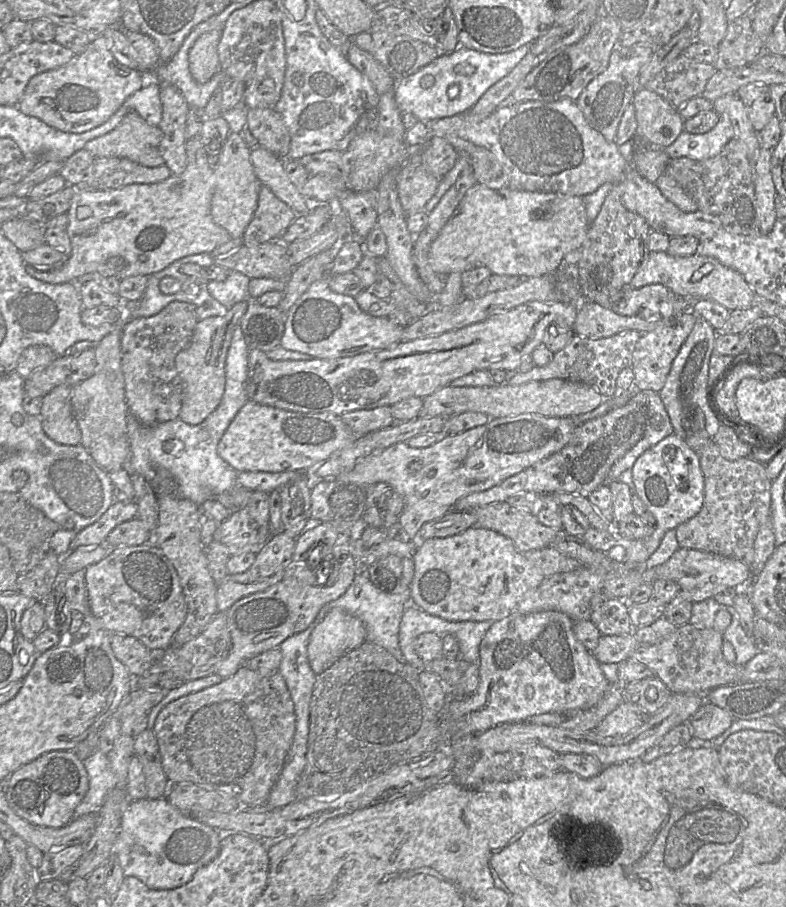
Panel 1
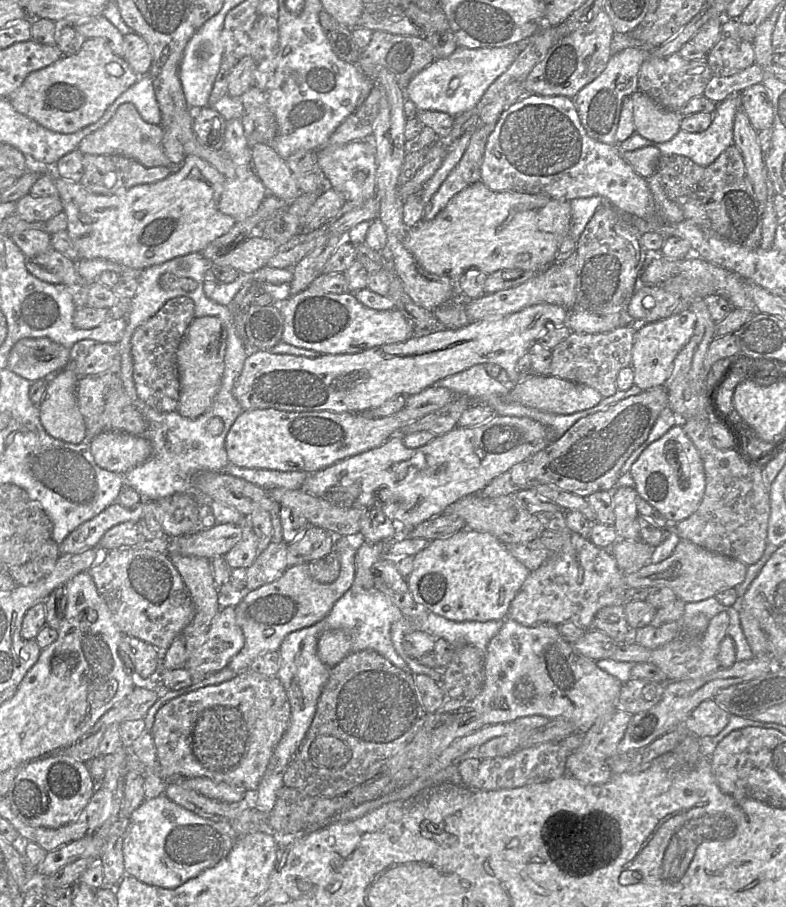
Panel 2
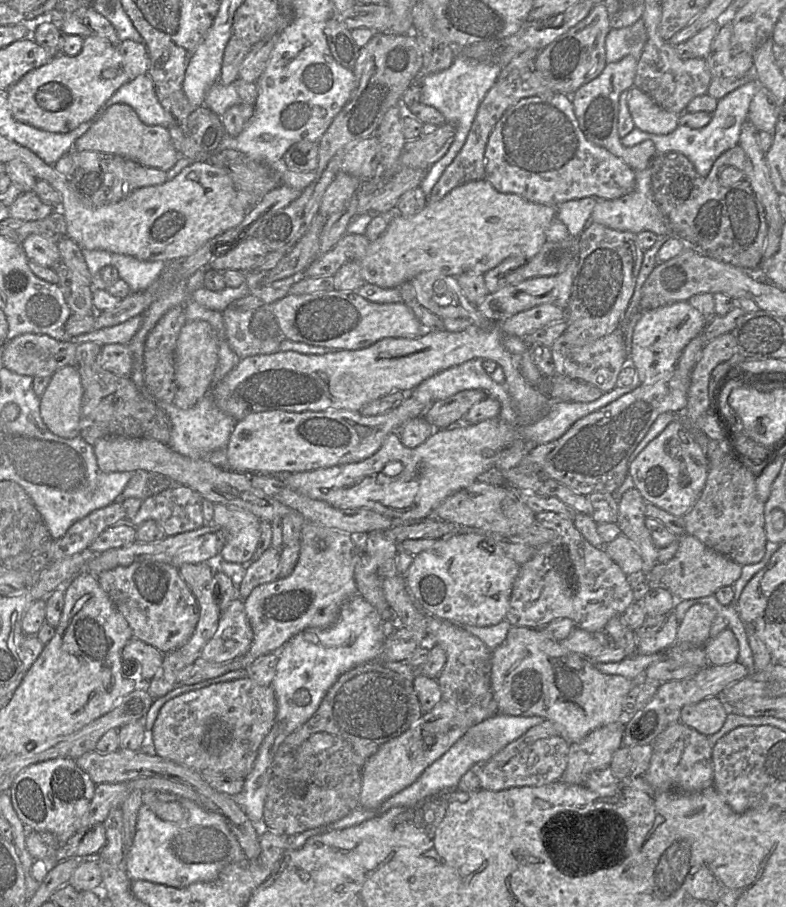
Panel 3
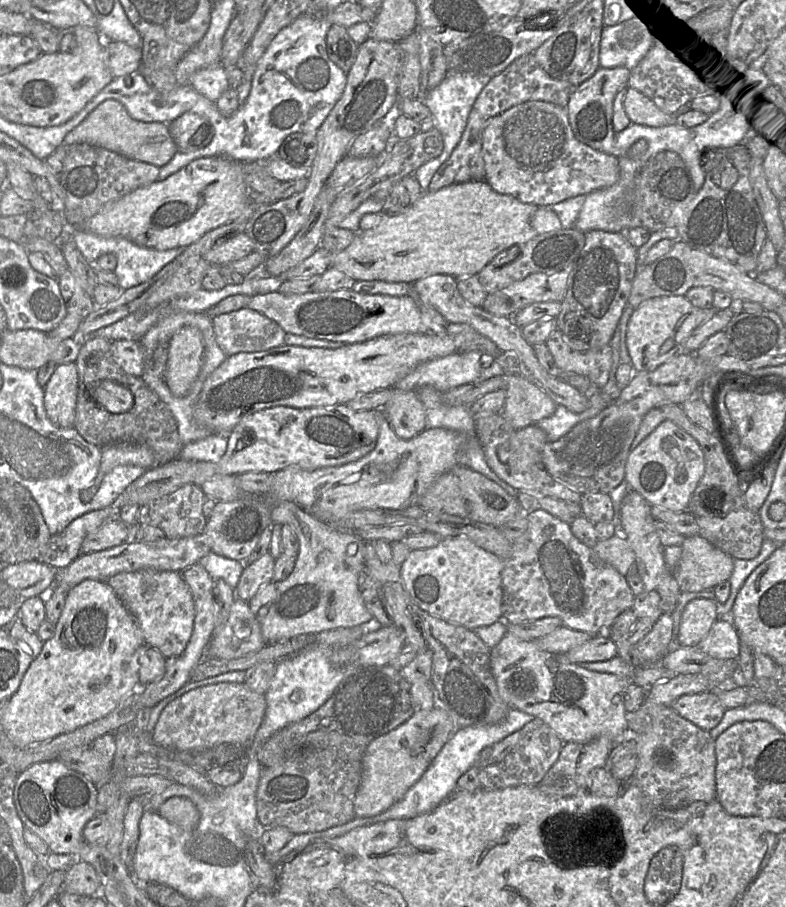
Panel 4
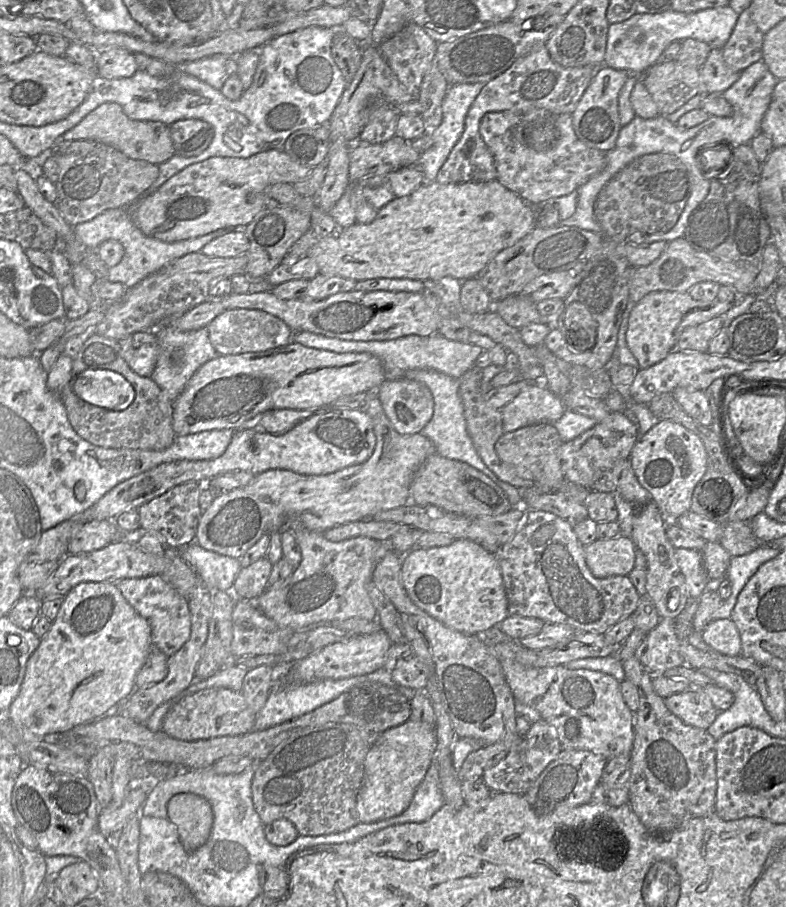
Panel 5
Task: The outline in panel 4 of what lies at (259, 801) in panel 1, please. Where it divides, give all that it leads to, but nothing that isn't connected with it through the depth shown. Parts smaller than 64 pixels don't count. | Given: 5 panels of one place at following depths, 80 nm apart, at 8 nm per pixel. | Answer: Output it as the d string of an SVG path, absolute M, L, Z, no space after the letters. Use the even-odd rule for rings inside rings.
M245 683L203 686L186 692L163 709L152 739L157 745L175 751L212 748L221 744L247 748L262 723L266 707L265 695L252 691Z

